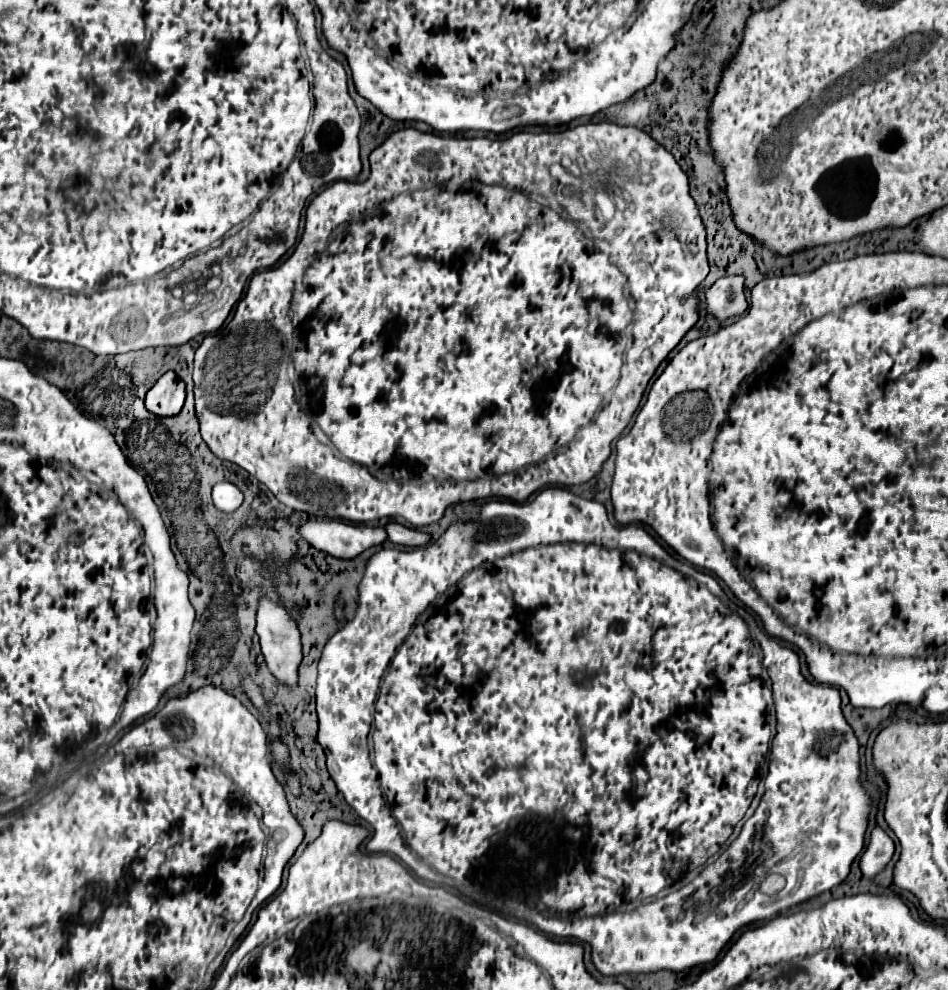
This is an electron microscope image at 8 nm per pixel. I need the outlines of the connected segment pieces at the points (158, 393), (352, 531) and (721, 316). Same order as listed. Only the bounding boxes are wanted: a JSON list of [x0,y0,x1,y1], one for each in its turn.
[[146,373,186,417],[298,521,386,559],[706,277,746,321]]

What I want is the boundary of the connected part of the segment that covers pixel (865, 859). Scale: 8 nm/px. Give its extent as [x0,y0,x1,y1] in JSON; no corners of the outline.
[860,827,894,879]

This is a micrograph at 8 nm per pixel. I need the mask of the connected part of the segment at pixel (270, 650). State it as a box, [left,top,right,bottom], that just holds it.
[256,595,302,685]

